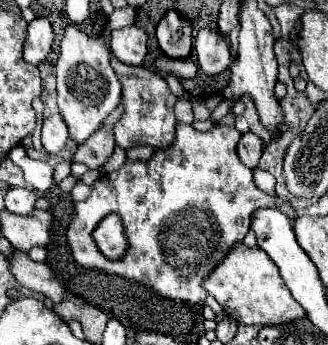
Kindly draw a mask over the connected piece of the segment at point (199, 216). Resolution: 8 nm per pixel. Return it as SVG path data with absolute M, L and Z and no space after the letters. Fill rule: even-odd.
M177 124L175 140L167 148L157 150L153 154L151 170L147 162L127 160L119 170L111 174L103 174L93 184L91 196L75 204L75 214L69 220L67 242L69 242L75 262L85 268L97 268L109 274L137 280L171 300L183 300L183 302L195 302L195 304L205 302L207 292L201 286L203 278L207 278L213 266L221 262L221 258L231 250L235 242L241 242L245 238L251 224L251 212L255 212L257 208L279 208L291 220L295 218L293 208L285 204L281 197L265 194L263 190L255 186L253 170L247 168L237 158L237 152L235 152L239 136L241 134L235 130L235 126L215 124L209 132L197 132L189 124ZM107 214L121 216L123 226L125 226L125 236L129 240L129 248L125 256L119 260L105 258L97 250L95 240L93 240L95 226Z

